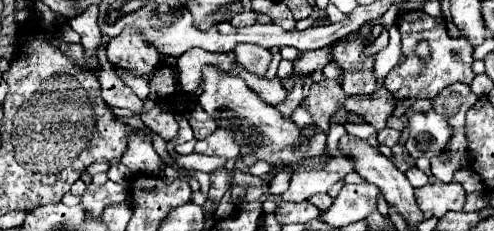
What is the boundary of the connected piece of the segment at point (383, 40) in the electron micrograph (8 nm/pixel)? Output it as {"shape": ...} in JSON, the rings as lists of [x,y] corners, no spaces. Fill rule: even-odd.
{"shape":[[[383,28],[380,36],[373,42],[372,47],[366,48],[364,52],[366,54],[376,54],[380,52],[380,50],[383,50],[389,43],[389,33],[386,31],[385,28]]]}

